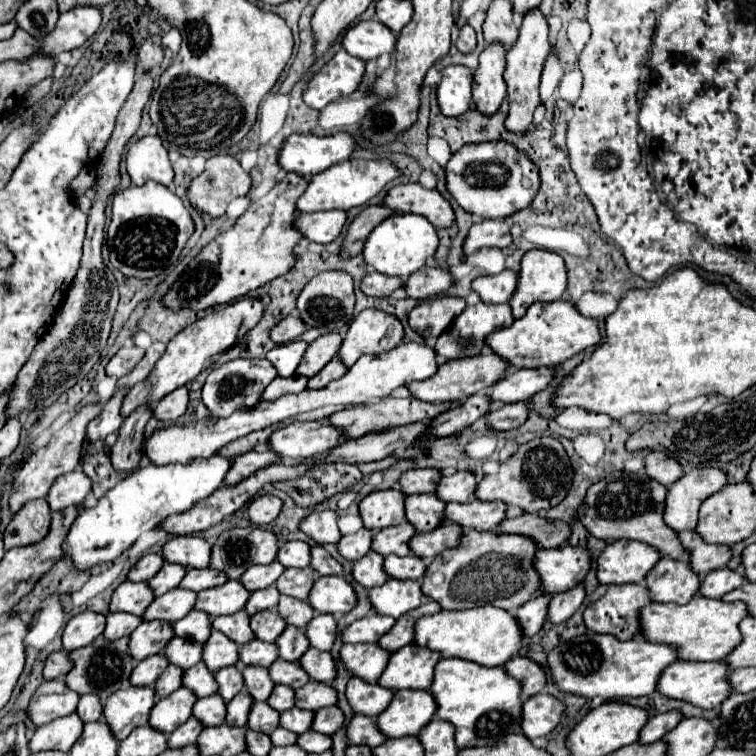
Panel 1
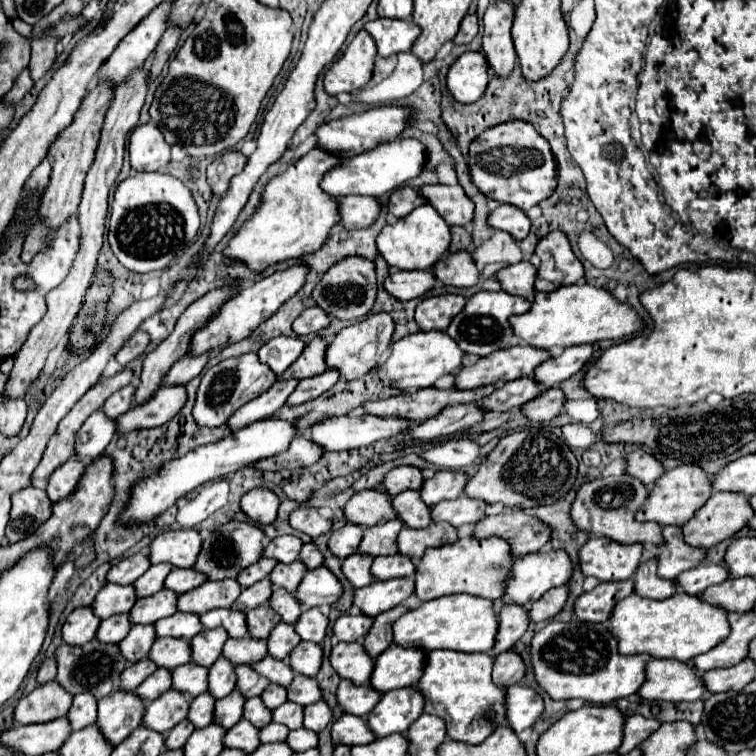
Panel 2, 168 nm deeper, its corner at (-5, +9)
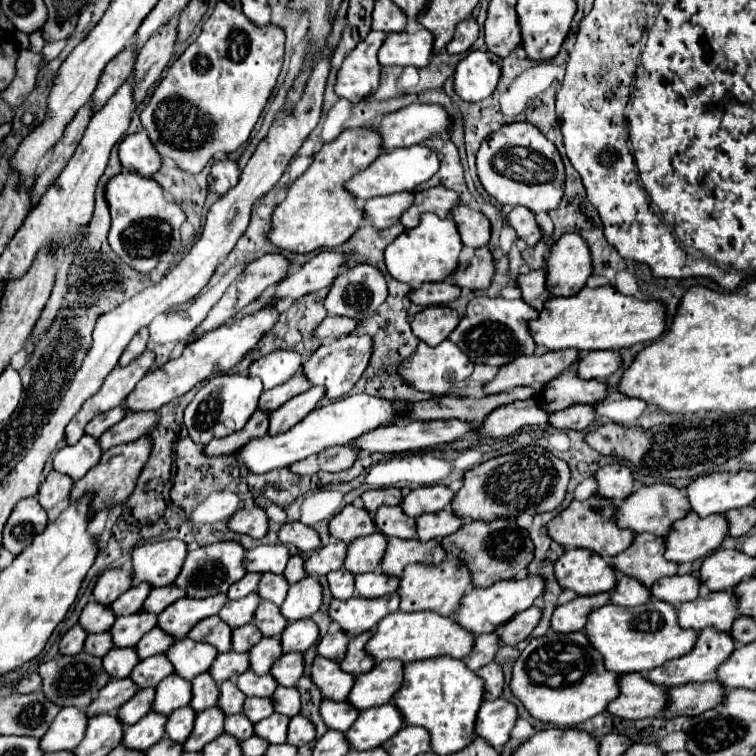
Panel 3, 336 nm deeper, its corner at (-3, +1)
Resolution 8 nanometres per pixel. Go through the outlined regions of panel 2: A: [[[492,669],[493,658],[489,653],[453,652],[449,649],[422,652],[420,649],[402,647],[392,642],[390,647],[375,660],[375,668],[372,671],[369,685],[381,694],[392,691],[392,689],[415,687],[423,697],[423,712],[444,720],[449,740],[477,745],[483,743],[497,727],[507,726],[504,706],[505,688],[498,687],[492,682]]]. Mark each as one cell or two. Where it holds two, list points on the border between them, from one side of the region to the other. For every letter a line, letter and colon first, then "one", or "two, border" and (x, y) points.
A: two, border (425, 652), (424, 664), (420, 669), (420, 675), (414, 684), (415, 686)

